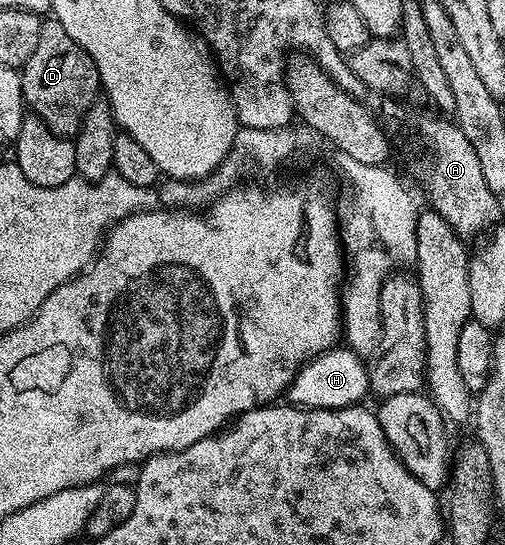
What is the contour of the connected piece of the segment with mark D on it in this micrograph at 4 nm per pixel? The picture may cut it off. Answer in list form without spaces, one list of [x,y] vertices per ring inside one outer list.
[[[55,20],[42,21],[39,42],[25,61],[21,76],[25,105],[45,127],[61,138],[72,139],[81,131],[85,113],[98,101],[103,87],[101,77],[87,52],[71,40],[63,24]]]

